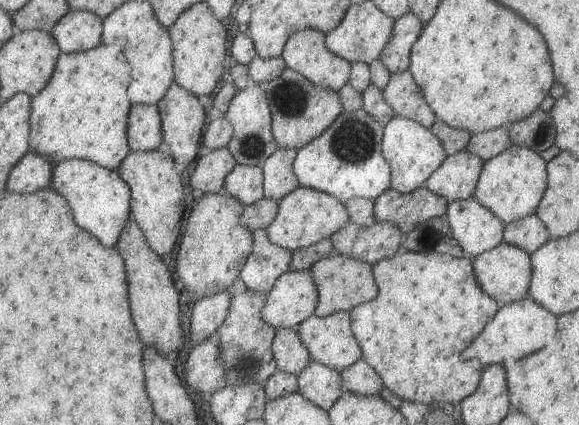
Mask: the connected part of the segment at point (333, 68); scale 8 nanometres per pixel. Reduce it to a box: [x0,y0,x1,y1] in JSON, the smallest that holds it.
[279,29,350,91]

